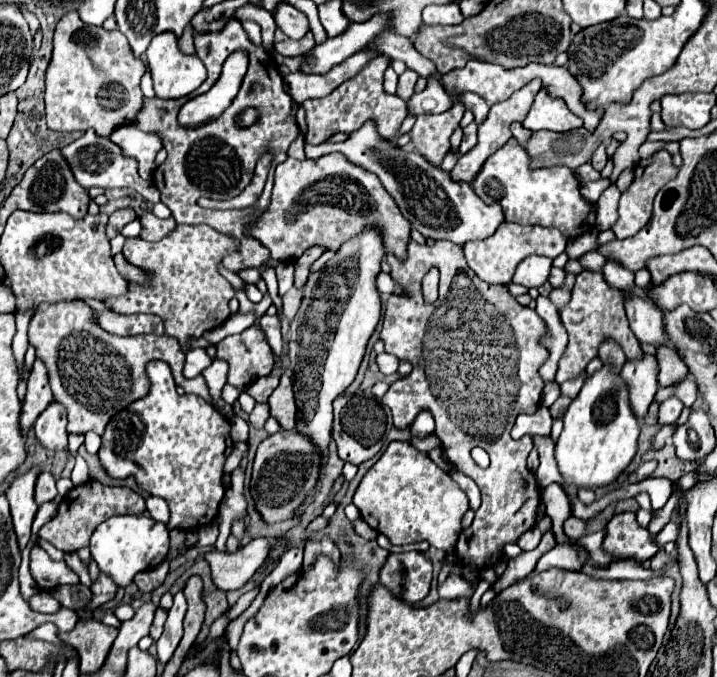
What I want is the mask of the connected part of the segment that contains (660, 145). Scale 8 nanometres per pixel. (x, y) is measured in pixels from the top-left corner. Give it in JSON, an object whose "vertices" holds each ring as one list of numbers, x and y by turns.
{"vertices":[[645,141,639,148,639,156,641,159,652,156,655,152,664,148,667,142,664,141]]}

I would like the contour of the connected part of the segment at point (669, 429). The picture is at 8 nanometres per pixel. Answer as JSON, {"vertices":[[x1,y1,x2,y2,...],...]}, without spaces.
{"vertices":[[667,424,667,426,663,426,663,428,657,432,657,436,655,436,653,448,661,448,661,446,663,446,663,444,665,444,673,434,675,434,675,432,673,432,675,428,677,428,675,424]]}

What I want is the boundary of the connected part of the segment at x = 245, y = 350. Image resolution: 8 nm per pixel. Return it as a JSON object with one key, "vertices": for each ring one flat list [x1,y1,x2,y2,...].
{"vertices":[[255,326,231,334,217,344,217,358,229,362,227,382,235,388,243,388,253,380,267,376,273,368,273,352,263,332,255,332]]}

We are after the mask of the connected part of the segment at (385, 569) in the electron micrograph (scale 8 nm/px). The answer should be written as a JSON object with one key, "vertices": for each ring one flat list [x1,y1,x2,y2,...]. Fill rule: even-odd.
{"vertices":[[391,552,379,570,379,582,399,600,417,604,429,594,433,564,423,552]]}

